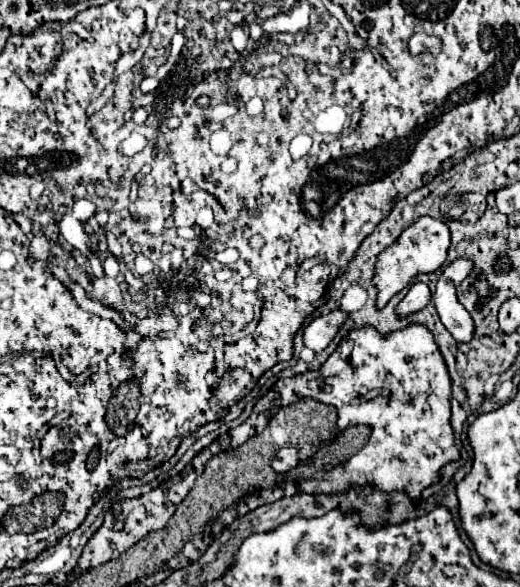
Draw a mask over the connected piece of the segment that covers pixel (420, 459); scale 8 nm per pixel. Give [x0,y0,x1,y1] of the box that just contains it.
[299,323,461,499]

